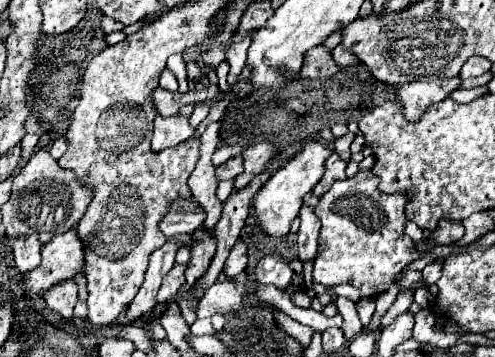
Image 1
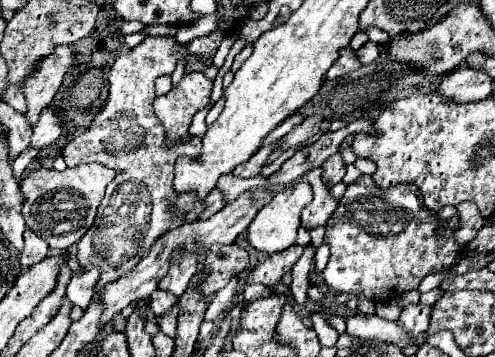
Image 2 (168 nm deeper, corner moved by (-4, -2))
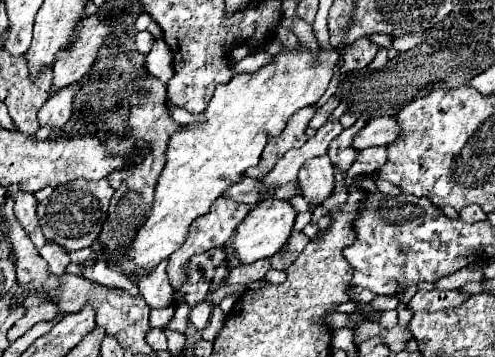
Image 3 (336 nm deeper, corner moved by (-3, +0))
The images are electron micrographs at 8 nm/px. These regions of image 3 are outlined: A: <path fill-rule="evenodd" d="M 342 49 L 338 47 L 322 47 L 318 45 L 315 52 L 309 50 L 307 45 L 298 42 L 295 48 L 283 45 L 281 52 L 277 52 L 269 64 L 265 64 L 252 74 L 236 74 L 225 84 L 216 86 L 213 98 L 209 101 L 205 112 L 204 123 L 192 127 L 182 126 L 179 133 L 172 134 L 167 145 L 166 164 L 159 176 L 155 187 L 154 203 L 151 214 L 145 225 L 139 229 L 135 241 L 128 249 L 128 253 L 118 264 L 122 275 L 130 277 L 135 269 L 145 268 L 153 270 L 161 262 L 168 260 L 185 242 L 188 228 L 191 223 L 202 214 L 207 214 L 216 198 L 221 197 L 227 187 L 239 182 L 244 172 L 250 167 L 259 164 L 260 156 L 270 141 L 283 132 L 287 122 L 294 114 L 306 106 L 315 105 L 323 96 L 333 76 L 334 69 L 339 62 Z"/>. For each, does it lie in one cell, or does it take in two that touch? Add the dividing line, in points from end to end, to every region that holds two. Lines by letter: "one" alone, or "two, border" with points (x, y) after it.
A: one

